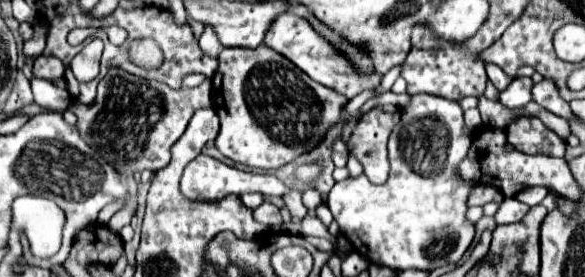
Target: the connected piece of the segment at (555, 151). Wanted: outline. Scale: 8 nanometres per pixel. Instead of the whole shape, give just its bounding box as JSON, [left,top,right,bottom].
[507,116,565,156]

